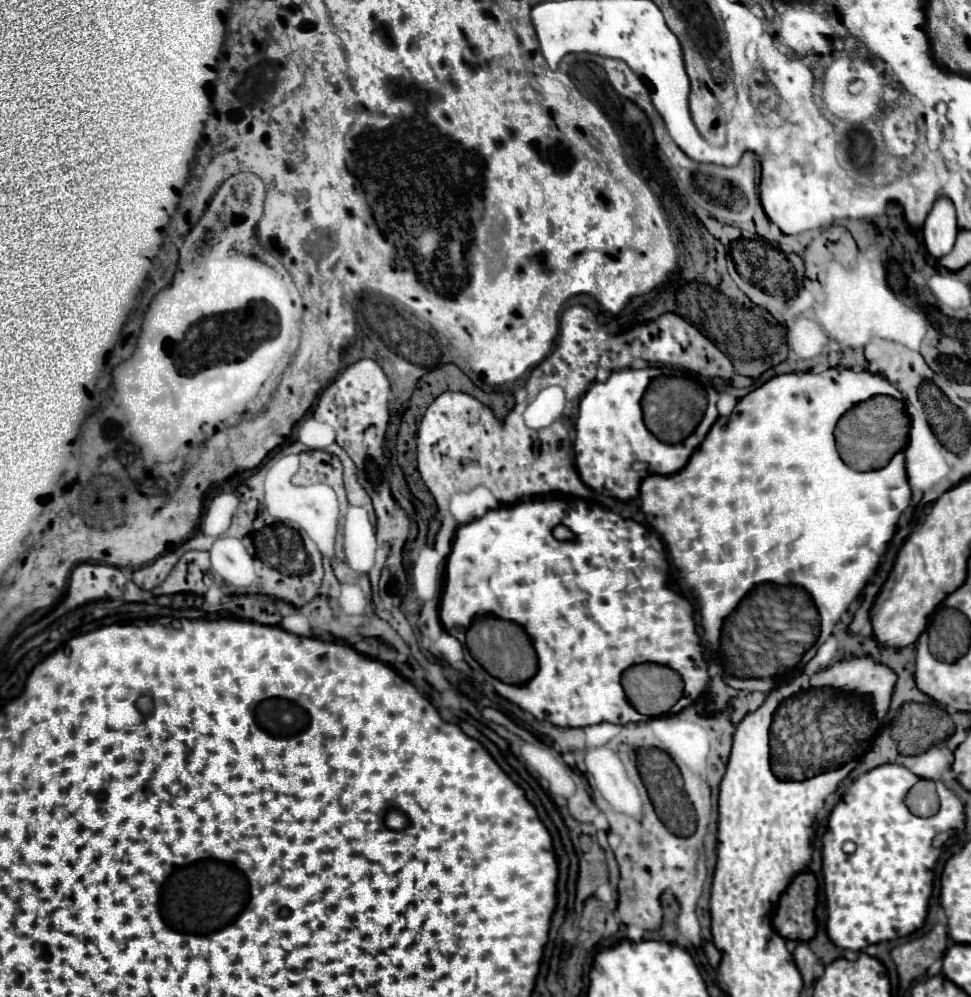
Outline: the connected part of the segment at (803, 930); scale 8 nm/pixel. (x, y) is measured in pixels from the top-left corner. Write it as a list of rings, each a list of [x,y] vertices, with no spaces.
[[[801,872],[793,878],[781,896],[781,906],[773,916],[777,932],[787,940],[811,940],[817,930],[817,878],[811,872]]]

